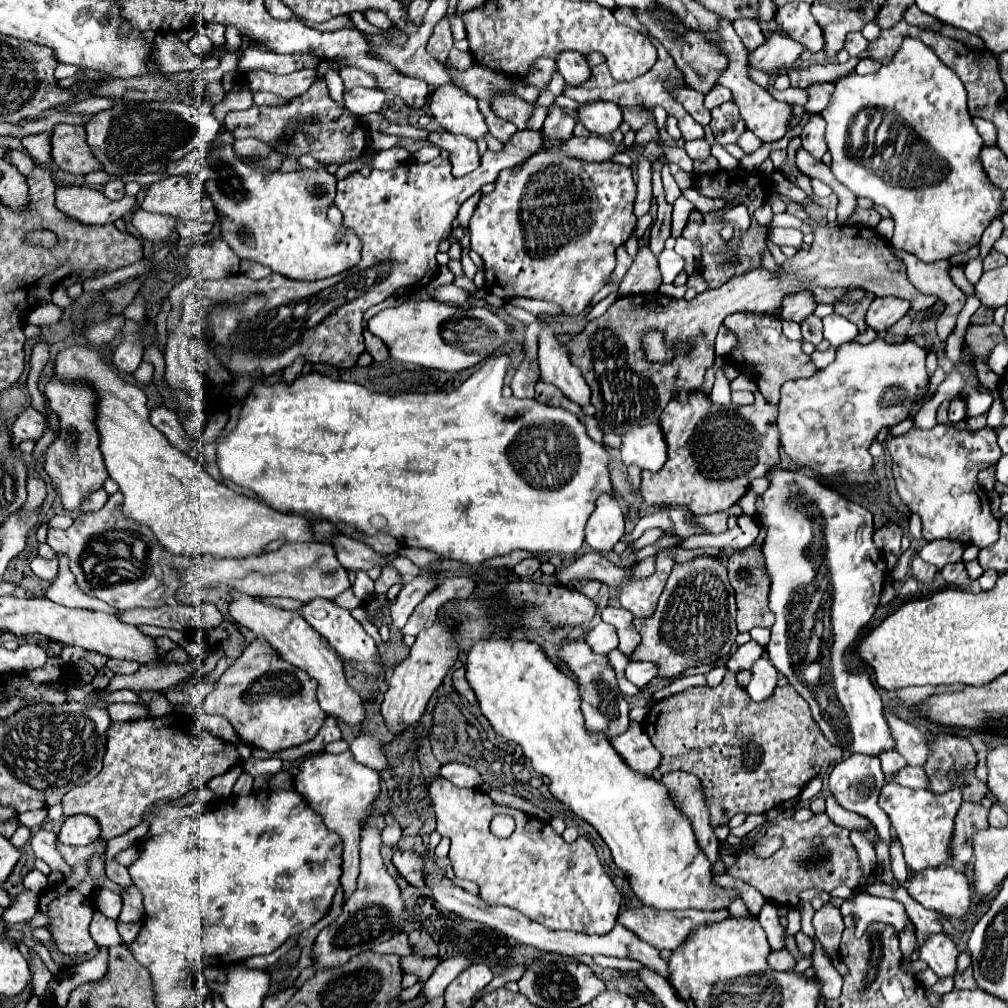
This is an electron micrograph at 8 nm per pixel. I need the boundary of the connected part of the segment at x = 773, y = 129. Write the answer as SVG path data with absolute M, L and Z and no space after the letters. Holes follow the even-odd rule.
M723 20L721 22L721 28L717 32L709 32L709 34L703 34L711 44L715 44L727 58L729 58L729 68L721 74L719 78L719 84L721 86L727 86L731 92L733 92L733 102L739 106L741 110L741 116L747 124L747 128L761 140L761 142L775 142L775 140L781 140L787 132L787 126L791 124L791 118L793 118L793 110L787 102L777 102L769 92L767 92L767 86L769 86L768 74L757 70L757 72L749 72L747 76L747 58L749 58L749 50L743 46L741 38L735 34L733 26L729 20ZM749 77L754 82L749 80ZM757 83L759 86L757 86Z

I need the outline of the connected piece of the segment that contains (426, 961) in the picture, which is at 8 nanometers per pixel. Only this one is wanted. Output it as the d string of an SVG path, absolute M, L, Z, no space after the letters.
M403 956L401 958L401 968L405 974L415 974L419 978L419 982L425 982L433 970L437 968L439 958L421 958L421 956Z

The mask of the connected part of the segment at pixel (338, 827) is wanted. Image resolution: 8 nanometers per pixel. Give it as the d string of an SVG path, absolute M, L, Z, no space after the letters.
M349 750L341 754L311 754L303 760L301 772L295 776L295 790L303 794L309 806L319 812L333 832L343 838L343 898L347 900L357 888L359 876L359 828L367 818L367 808L379 794L379 772L353 760Z

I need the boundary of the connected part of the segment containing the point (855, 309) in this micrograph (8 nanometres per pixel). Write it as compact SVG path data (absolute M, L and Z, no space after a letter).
M849 290L849 294L845 294L845 298L835 304L835 312L849 318L857 326L859 334L863 334L869 328L865 322L865 312L873 300L875 296L865 290Z

